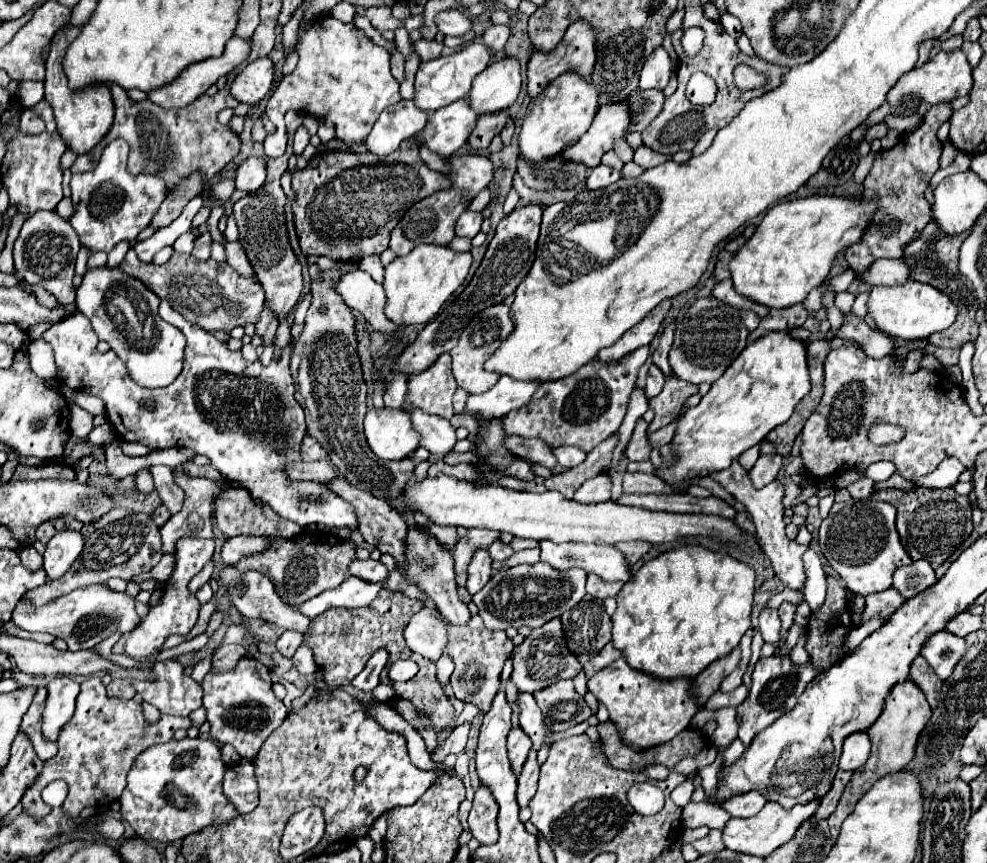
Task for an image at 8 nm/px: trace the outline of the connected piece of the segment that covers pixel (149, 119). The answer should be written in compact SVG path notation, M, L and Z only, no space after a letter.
M110 84L110 92L114 96L116 116L108 136L88 154L78 156L72 164L72 172L88 172L98 166L102 150L116 138L122 138L130 144L128 172L130 174L156 174L166 182L166 190L178 184L178 176L190 176L190 172L202 172L202 182L208 184L240 150L240 138L230 132L228 126L218 122L218 112L224 108L236 108L238 100L230 94L230 88L224 86L214 96L202 94L190 106L180 110L166 110L152 102L132 102L126 96L126 90Z

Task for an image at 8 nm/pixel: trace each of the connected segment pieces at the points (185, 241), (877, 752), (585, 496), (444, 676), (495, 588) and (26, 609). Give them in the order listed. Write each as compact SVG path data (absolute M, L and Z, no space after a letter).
M191 227L186 234L182 234L182 236L178 237L173 244L174 251L180 254L190 254L194 247L192 243L194 243L196 237L195 228Z
M910 680L898 684L890 696L886 698L886 706L884 706L884 712L880 714L880 718L876 720L876 724L868 730L868 736L872 740L872 750L870 750L870 756L866 760L866 764L862 768L858 768L858 772L852 774L842 798L840 798L840 804L838 808L834 810L834 814L828 818L828 824L830 824L830 836L836 838L838 832L840 832L840 826L844 822L844 818L854 810L856 802L870 790L870 786L884 778L886 774L894 774L898 770L904 770L906 764L914 758L914 748L916 748L916 740L920 736L920 732L924 730L926 722L930 720L932 716L932 708L926 700L926 696L922 694L922 690L918 690L918 686Z
M598 474L592 480L586 480L580 490L574 494L574 500L582 504L596 504L596 502L606 502L610 500L610 488L612 480L606 474Z
M442 655L435 663L437 669L437 678L439 682L444 686L449 680L450 676L454 670L453 660L446 656Z
M546 562L538 564L522 564L514 568L498 570L490 582L472 596L472 602L478 606L478 614L482 616L486 628L490 630L508 630L508 628L538 628L552 618L562 616L570 608L574 608L586 596L586 572L582 568L570 568L566 572L558 572L550 568Z
M94 584L60 596L58 600L52 600L42 608L34 608L26 598L22 598L12 610L12 622L28 632L50 632L66 640L68 650L76 652L82 648L94 648L98 642L102 642L114 632L122 632L122 636L128 636L140 620L140 616L134 610L134 602L148 602L150 596L152 592L140 592L136 598L130 598L124 592L118 594L108 590L104 584Z

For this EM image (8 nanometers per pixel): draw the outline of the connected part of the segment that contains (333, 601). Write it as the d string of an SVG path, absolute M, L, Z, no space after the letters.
M352 576L346 582L342 582L338 588L326 590L322 592L322 596L316 596L296 608L308 618L314 618L326 612L328 608L362 608L362 606L368 606L376 598L380 588L382 584L364 582Z

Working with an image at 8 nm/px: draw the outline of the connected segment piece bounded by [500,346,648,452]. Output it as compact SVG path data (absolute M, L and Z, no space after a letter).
M642 346L616 362L602 364L600 360L590 360L566 378L540 384L538 392L530 398L530 404L502 416L500 422L504 432L522 438L542 438L550 448L578 446L584 452L590 452L620 428L638 370L646 358L648 346Z

